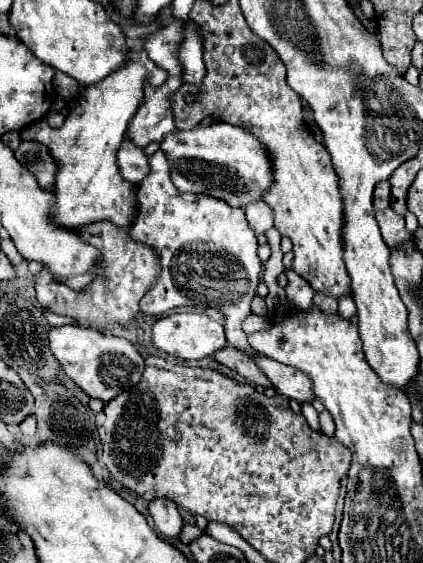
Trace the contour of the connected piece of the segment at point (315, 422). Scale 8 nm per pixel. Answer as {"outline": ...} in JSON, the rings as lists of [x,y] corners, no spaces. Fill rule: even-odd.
{"outline":[[[301,406],[301,414],[305,416],[305,420],[307,420],[307,424],[315,430],[315,432],[321,432],[321,428],[319,428],[319,418],[317,418],[317,410],[313,408],[313,406]]]}

